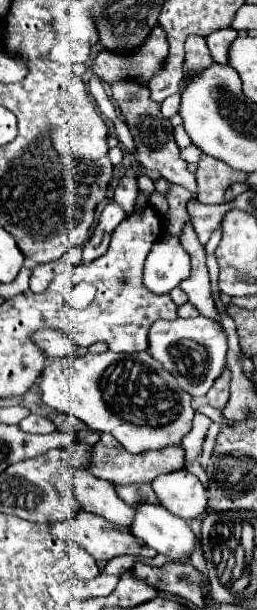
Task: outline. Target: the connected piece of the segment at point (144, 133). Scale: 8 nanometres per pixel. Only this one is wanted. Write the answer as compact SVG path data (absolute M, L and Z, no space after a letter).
M116 83L112 85L112 97L116 99L132 135L138 145L138 161L152 171L158 171L164 179L170 183L178 183L186 189L192 191L192 197L196 197L196 179L188 171L188 163L180 159L180 149L174 141L174 131L168 119L162 117L160 105L154 105L152 99L148 99L148 89L146 87L132 87L132 83Z

